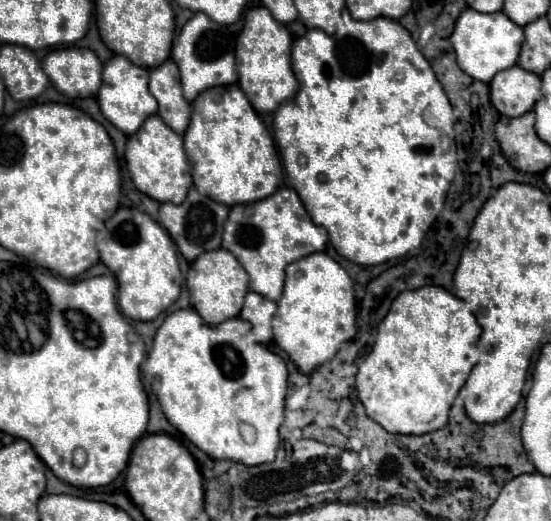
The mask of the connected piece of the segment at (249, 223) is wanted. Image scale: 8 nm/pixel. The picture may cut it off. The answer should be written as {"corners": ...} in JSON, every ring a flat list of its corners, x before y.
{"corners":[[280,188,272,196,252,204,232,206,224,222,222,236,222,248,232,252,248,272,250,290,256,290,258,294,264,294,272,300,278,300,282,294,284,268,298,258,324,250,326,242,326,230,312,222,296,190,292,188]]}

